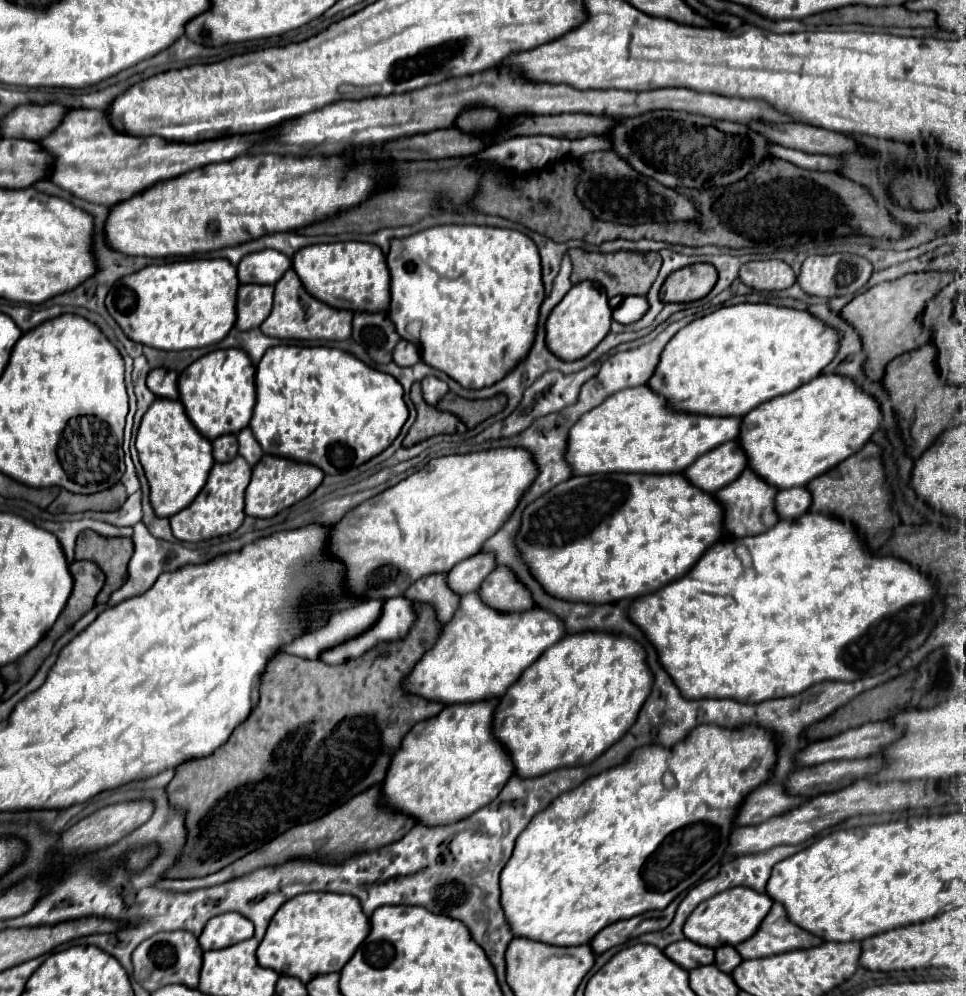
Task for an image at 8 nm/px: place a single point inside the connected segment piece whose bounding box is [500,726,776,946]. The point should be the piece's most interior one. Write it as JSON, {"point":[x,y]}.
{"point":[620,844]}

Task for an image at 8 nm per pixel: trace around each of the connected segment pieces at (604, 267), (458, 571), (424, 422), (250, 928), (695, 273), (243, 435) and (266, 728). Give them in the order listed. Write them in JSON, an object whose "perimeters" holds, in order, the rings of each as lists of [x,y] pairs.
{"perimeters":[[[[570,248],[568,250],[568,256],[572,260],[572,284],[578,284],[578,282],[584,282],[584,280],[592,280],[592,282],[598,282],[604,286],[608,298],[616,296],[616,294],[622,294],[622,296],[632,296],[632,294],[648,294],[650,286],[654,284],[656,276],[658,276],[658,270],[660,270],[660,264],[662,264],[662,258],[658,252],[626,252],[626,250],[620,250],[620,252],[610,252],[610,254],[602,254],[602,252],[586,252],[582,248]]],[[[478,552],[468,556],[466,560],[458,562],[448,572],[448,584],[454,592],[466,594],[480,588],[482,580],[496,568],[496,554],[494,552]]],[[[414,382],[412,384],[412,392],[410,392],[410,398],[418,410],[418,418],[416,422],[412,424],[410,432],[406,434],[404,438],[404,446],[412,446],[416,442],[422,442],[434,434],[452,434],[456,432],[456,426],[458,426],[458,418],[450,412],[440,412],[438,408],[430,406],[424,398],[422,398],[422,390],[420,390],[420,382]]],[[[226,912],[226,914],[214,916],[206,924],[198,940],[202,950],[216,950],[216,948],[238,944],[252,936],[254,936],[254,924],[250,924],[250,920],[246,920],[238,912]]],[[[690,264],[672,272],[662,290],[662,302],[694,302],[710,294],[718,280],[716,268],[712,264]]],[[[244,428],[244,430],[238,432],[238,444],[240,444],[238,454],[244,456],[244,460],[246,460],[250,466],[254,466],[254,464],[262,458],[262,454],[264,454],[250,428]]],[[[420,604],[420,616],[418,616],[418,624],[414,626],[414,632],[410,632],[410,636],[406,640],[394,642],[394,644],[382,644],[370,652],[366,652],[366,656],[358,658],[358,660],[350,660],[350,664],[340,664],[340,666],[328,666],[322,664],[322,660],[306,660],[300,656],[292,656],[286,652],[280,652],[266,668],[264,676],[262,676],[262,686],[260,686],[260,702],[256,706],[256,710],[250,714],[250,718],[246,722],[242,722],[230,736],[230,740],[226,744],[222,744],[220,748],[216,748],[210,756],[206,758],[192,758],[182,762],[176,768],[176,776],[172,778],[172,782],[168,784],[168,794],[170,794],[170,802],[176,806],[186,808],[186,828],[188,828],[188,844],[184,848],[184,856],[182,856],[182,866],[170,870],[166,876],[170,878],[202,878],[206,874],[214,874],[222,868],[226,868],[228,864],[232,864],[234,860],[246,856],[248,852],[252,852],[254,848],[262,846],[264,842],[272,840],[274,836],[278,836],[280,832],[292,828],[294,824],[304,824],[310,820],[316,820],[318,816],[324,816],[326,812],[330,812],[332,808],[338,808],[340,804],[344,804],[346,800],[350,800],[352,796],[356,796],[358,792],[366,790],[370,784],[378,784],[378,780],[384,780],[392,754],[400,748],[402,738],[408,734],[408,730],[416,724],[422,722],[426,718],[432,718],[436,714],[440,714],[440,710],[444,708],[440,702],[432,702],[426,700],[422,696],[410,694],[404,690],[402,682],[404,678],[414,670],[414,666],[420,662],[420,658],[424,656],[424,652],[428,652],[440,638],[442,628],[438,628],[438,614],[436,612],[428,612],[426,604]]]]}

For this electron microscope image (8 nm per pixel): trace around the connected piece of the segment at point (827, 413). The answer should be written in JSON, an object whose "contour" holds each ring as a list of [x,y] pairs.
{"contour":[[[820,374],[794,392],[776,396],[742,418],[738,440],[750,456],[750,468],[778,488],[806,486],[810,480],[850,458],[882,426],[880,402],[852,378]]]}

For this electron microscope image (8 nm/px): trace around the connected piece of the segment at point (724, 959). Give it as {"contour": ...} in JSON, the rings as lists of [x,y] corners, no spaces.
{"contour":[[[720,946],[720,948],[716,948],[716,966],[722,972],[730,974],[740,962],[742,962],[742,956],[736,952],[734,946]]]}

